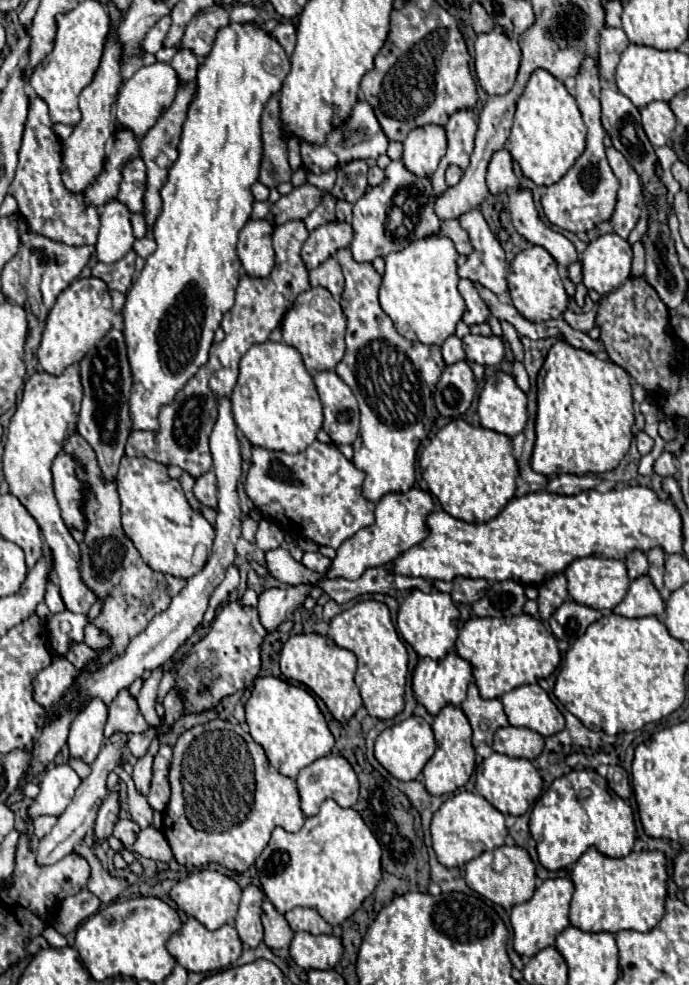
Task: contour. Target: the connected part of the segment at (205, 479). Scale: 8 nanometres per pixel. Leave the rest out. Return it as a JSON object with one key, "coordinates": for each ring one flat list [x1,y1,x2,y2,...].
{"coordinates":[[208,471,196,479,194,485,194,497,212,509,216,509,216,475,214,471]]}

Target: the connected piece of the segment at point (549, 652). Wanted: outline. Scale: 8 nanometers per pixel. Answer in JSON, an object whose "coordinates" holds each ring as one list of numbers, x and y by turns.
{"coordinates":[[526,613,514,617,468,619,456,639,456,653,470,661,476,685,484,699,502,697,514,687,546,679,562,659,552,631,540,619]]}

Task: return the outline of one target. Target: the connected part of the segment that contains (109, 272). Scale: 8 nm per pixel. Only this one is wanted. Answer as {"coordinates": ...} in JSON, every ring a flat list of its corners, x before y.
{"coordinates":[[130,251,118,263,112,263,112,265,96,263,96,267,92,269,92,275,102,279,110,287,110,291,126,293,130,289,130,281,134,275,134,259,136,259,136,253]]}

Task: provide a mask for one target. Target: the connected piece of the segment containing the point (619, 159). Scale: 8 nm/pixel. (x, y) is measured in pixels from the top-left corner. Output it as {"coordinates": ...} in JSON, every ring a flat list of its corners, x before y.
{"coordinates":[[608,147,606,155,608,155,614,175,620,179,618,201,616,201,616,209,614,209,610,223,614,227,614,233,618,233,622,239,628,239,628,233,634,229,634,225,644,209,642,183,640,183,638,173,630,167,626,157,618,149]]}

